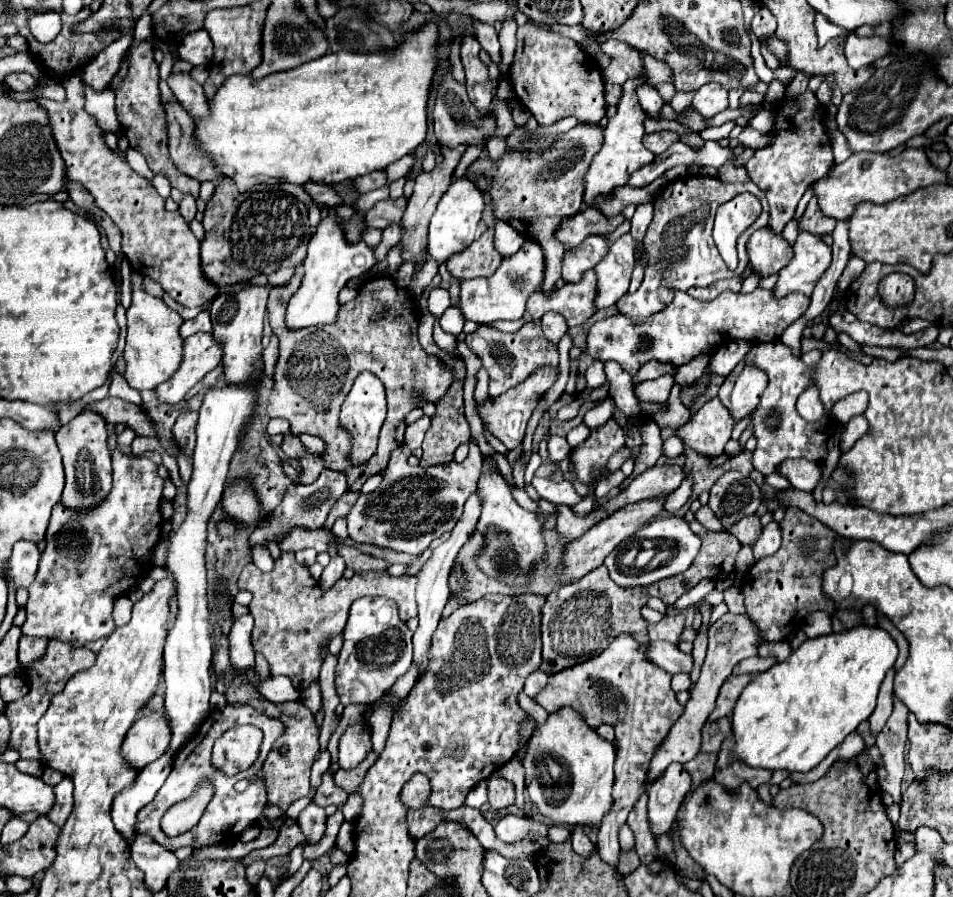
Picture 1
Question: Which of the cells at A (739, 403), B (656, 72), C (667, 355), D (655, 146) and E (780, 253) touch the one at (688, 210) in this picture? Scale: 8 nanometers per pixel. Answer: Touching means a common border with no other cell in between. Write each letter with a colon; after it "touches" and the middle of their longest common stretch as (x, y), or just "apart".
A: apart
B: apart
C: touches (651, 313)
D: apart
E: touches (748, 241)

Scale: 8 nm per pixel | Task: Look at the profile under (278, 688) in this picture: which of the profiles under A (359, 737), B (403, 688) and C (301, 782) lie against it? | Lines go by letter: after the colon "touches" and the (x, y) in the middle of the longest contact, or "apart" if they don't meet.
A: apart
B: apart
C: touches (275, 701)

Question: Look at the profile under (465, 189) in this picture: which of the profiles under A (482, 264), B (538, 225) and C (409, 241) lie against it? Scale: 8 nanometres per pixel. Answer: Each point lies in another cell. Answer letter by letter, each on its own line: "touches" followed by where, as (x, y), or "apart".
A: touches (463, 249)
B: touches (478, 185)
C: touches (432, 216)

